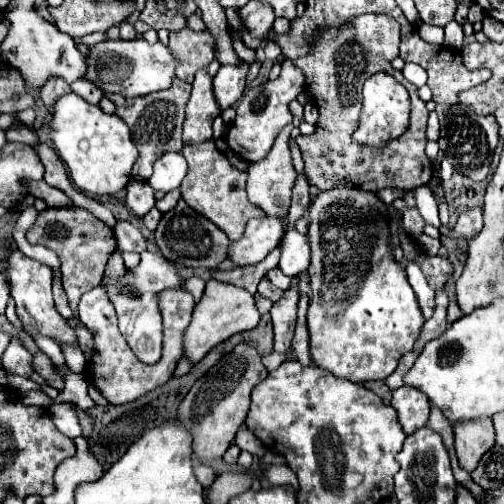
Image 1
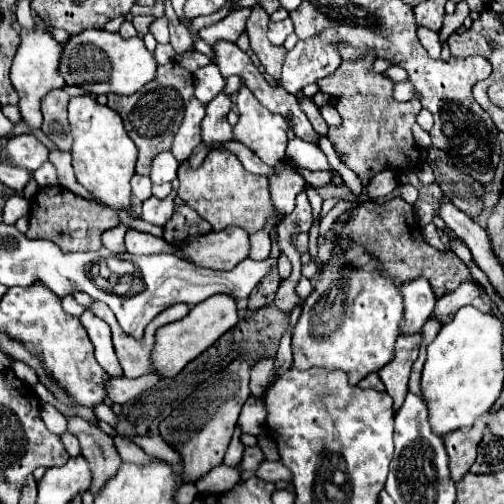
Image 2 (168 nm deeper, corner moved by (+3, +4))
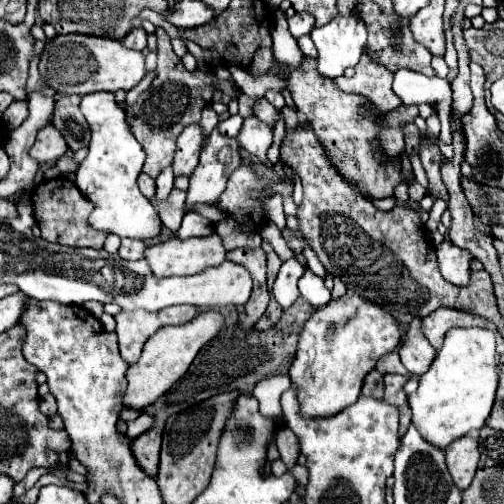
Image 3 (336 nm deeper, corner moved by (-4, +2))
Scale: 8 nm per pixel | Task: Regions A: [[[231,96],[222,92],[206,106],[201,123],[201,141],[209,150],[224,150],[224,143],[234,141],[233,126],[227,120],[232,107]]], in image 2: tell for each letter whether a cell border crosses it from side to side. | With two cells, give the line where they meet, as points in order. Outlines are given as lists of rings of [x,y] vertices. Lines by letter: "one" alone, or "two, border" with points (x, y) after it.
A: one

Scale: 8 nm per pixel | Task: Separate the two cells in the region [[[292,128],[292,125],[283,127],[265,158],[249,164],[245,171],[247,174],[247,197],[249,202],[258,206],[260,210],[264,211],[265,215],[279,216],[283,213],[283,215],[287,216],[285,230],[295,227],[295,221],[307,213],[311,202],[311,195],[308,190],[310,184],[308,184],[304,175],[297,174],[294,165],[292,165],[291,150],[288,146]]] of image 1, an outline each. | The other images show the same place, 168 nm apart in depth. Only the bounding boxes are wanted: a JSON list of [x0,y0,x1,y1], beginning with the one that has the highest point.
[[245,125,297,216],[285,174,311,230]]

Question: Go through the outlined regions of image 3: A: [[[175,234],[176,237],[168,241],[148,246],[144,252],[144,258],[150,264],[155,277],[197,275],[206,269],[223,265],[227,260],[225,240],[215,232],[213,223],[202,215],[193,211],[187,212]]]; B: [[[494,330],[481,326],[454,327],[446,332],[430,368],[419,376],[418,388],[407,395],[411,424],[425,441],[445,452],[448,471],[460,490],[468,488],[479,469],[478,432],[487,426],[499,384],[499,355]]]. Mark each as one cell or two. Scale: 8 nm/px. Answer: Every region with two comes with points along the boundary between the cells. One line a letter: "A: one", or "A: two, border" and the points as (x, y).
A: two, border (214, 232), (188, 238), (176, 237)
B: two, border (477, 433), (471, 432), (459, 436), (443, 450)

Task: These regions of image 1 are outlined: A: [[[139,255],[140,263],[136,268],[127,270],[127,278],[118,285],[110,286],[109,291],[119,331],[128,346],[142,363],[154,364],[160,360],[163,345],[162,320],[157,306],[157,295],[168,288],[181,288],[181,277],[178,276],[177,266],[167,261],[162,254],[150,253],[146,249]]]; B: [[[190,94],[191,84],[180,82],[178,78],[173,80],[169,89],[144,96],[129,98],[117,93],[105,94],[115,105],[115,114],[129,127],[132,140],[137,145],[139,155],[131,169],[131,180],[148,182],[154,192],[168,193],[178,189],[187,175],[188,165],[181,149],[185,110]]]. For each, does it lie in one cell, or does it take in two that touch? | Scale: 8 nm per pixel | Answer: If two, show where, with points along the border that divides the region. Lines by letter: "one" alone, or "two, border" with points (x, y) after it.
A: one
B: two, border (180, 152), (164, 152), (153, 163), (152, 172), (146, 179), (147, 181)

